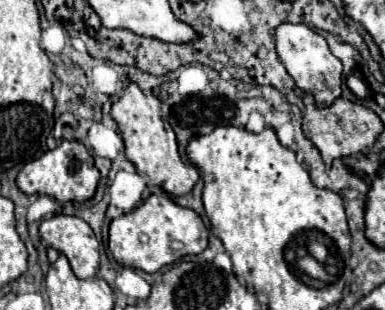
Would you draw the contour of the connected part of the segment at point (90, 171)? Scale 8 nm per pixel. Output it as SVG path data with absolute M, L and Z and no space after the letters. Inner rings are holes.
M63 142L61 146L45 152L41 158L25 164L17 176L17 186L25 194L47 194L57 202L85 202L93 198L99 184L99 170L93 164L93 156L81 142Z

